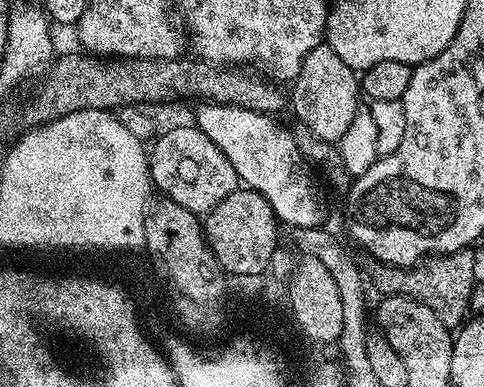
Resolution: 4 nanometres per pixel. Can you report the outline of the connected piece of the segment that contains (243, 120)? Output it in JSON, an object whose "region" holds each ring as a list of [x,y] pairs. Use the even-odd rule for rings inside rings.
{"region":[[[203,103],[193,118],[194,124],[233,163],[240,182],[246,188],[257,191],[273,207],[275,220],[292,230],[318,229],[323,221],[323,197],[315,186],[312,166],[297,147],[295,134],[289,128],[278,125],[270,113],[249,111],[245,107],[232,105],[213,105]]]}

